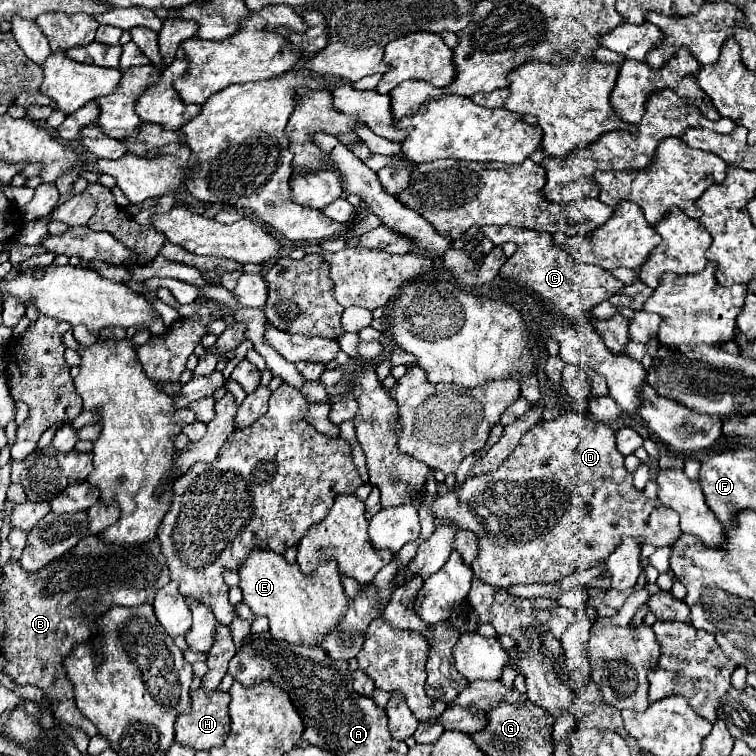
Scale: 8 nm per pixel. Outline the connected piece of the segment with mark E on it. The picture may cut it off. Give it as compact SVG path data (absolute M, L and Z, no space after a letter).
M252 550L240 564L238 576L244 602L256 616L266 616L270 620L270 634L276 640L318 646L324 634L332 632L348 610L348 596L340 584L334 558L320 562L316 572L302 574L300 566L296 562L286 562L282 554L272 550Z

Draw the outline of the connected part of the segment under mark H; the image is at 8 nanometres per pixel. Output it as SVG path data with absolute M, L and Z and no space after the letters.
M200 688L192 692L192 706L188 714L176 718L176 742L192 750L210 750L222 746L230 734L228 716L230 694L200 694Z

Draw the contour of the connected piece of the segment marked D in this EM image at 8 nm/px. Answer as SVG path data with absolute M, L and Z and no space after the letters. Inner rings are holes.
M568 412L568 414L562 414L558 416L556 420L552 422L542 422L540 426L534 426L530 428L520 444L512 450L512 454L504 460L504 464L494 470L492 474L486 474L486 476L476 476L476 478L468 478L462 488L458 488L458 492L446 492L442 496L434 496L432 498L432 504L430 504L430 514L440 522L440 524L454 524L458 526L460 530L468 530L468 532L474 532L476 538L478 538L478 556L476 560L470 564L472 572L474 572L474 578L490 584L490 586L498 586L502 590L506 590L508 586L514 586L514 584L542 584L542 582L554 582L554 580L560 580L572 572L580 572L580 570L586 570L594 564L598 564L598 560L606 560L608 554L612 554L612 550L616 550L616 546L620 544L620 538L624 536L638 536L638 538L644 538L644 544L652 544L652 546L670 546L672 542L676 542L676 538L682 534L680 526L678 526L678 514L670 508L666 508L660 500L648 500L644 496L644 492L636 490L632 486L632 474L624 468L624 456L616 450L616 438L614 438L614 430L610 430L610 426L602 424L602 422L596 422L584 414L576 414L576 412Z

